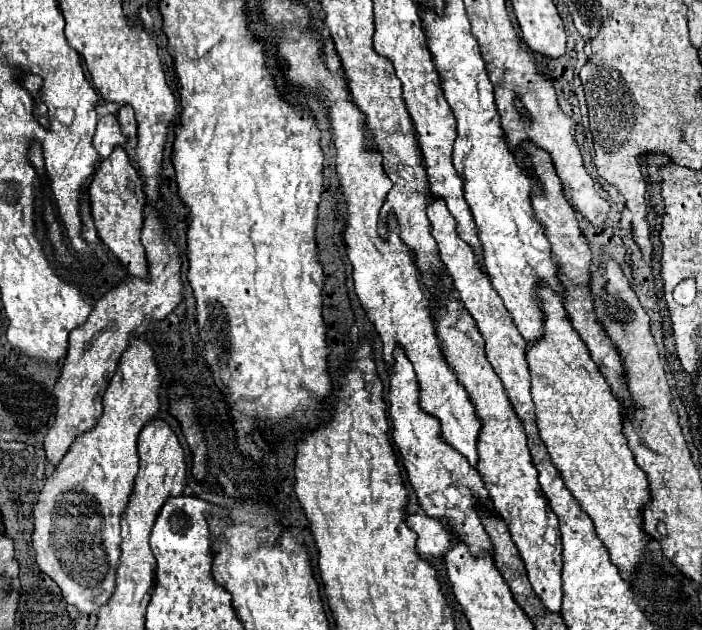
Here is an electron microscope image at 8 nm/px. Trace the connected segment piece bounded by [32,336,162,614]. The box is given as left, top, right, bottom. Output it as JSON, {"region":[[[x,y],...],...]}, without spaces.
{"region":[[[130,336],[130,348],[122,354],[118,368],[104,392],[104,414],[98,424],[82,434],[64,456],[62,464],[46,480],[38,502],[34,506],[34,532],[32,544],[36,550],[36,564],[46,572],[62,590],[62,596],[68,604],[76,606],[80,612],[92,614],[110,600],[110,592],[100,592],[100,584],[116,584],[116,570],[120,560],[120,520],[126,510],[132,484],[138,472],[138,450],[136,438],[144,424],[156,416],[160,410],[160,390],[162,390],[162,372],[158,368],[154,348],[148,340]]]}

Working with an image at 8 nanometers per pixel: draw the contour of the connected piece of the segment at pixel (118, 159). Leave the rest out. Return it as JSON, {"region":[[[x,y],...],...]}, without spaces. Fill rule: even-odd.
{"region":[[[116,146],[114,152],[108,156],[108,160],[102,160],[98,164],[98,170],[88,188],[88,196],[90,196],[90,212],[92,212],[100,240],[126,266],[128,274],[148,278],[146,256],[144,256],[144,248],[140,244],[140,230],[142,230],[142,222],[144,222],[146,198],[142,192],[142,180],[140,180],[138,172],[134,170],[134,166],[122,146]]]}

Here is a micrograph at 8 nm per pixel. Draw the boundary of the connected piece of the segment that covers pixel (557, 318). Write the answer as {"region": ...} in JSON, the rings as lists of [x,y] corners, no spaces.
{"region":[[[542,286],[536,300],[544,314],[542,336],[530,342],[526,360],[532,376],[532,398],[540,438],[548,448],[552,464],[562,474],[566,488],[592,518],[598,538],[610,552],[622,578],[632,584],[634,570],[646,548],[642,532],[642,504],[648,502],[648,480],[634,462],[622,434],[622,410],[606,378],[590,358],[578,332],[572,328],[560,296]]]}

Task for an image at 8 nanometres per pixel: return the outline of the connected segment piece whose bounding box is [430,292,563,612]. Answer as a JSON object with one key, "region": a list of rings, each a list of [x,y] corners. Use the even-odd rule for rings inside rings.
{"region":[[[442,292],[430,296],[430,310],[436,326],[436,334],[442,346],[442,354],[448,362],[448,368],[456,374],[458,382],[466,388],[468,398],[476,408],[476,416],[482,422],[478,434],[478,472],[486,484],[494,510],[504,518],[512,540],[526,564],[530,584],[540,596],[544,606],[552,612],[560,612],[562,604],[562,545],[558,518],[548,508],[548,500],[542,496],[538,484],[536,468],[526,446],[524,428],[504,392],[502,382],[494,374],[492,366],[484,356],[484,338],[478,332],[476,320],[466,312],[464,302],[454,294]]]}

